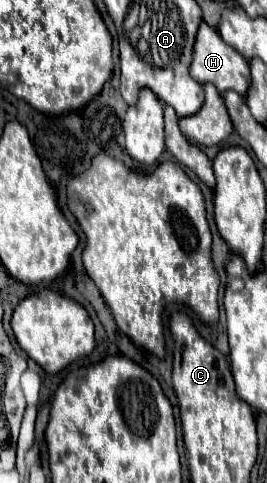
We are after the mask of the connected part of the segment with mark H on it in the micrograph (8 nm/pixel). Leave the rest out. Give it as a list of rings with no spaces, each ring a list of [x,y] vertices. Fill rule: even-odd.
[[[201,23],[197,41],[195,41],[195,51],[193,51],[193,63],[191,63],[191,77],[197,83],[213,83],[219,93],[225,93],[229,89],[237,91],[239,95],[247,95],[249,85],[251,85],[251,71],[249,71],[249,61],[245,61],[243,55],[239,55],[233,47],[229,47],[221,35],[217,35],[217,29],[211,29],[207,23]]]

